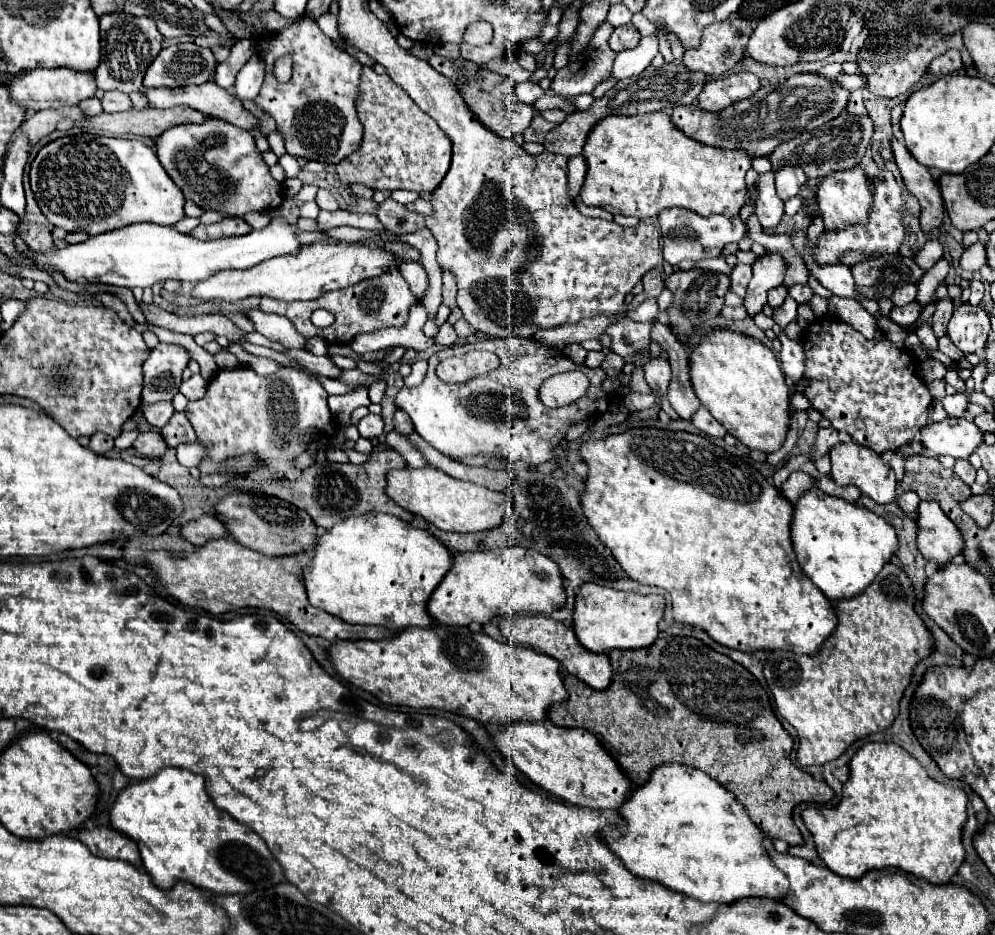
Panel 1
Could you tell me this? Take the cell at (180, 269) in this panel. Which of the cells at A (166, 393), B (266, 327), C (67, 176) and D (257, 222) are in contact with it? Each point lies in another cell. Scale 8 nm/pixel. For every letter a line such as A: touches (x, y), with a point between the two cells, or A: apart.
A: apart
B: apart
C: touches (132, 224)
D: touches (263, 226)

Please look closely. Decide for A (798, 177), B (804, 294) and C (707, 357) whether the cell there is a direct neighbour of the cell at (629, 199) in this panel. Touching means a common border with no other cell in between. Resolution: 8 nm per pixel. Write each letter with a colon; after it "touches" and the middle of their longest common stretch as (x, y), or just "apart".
A: apart
B: apart
C: apart

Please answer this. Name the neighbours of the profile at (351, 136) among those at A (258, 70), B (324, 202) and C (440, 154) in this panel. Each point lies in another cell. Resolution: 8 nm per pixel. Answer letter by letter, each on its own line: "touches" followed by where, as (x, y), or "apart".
A: touches (264, 75)
B: apart
C: touches (358, 118)

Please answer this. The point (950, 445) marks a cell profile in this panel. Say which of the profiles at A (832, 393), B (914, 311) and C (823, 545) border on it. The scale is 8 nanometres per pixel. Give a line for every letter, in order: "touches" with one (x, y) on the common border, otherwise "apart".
A: touches (921, 428)
B: apart
C: apart

